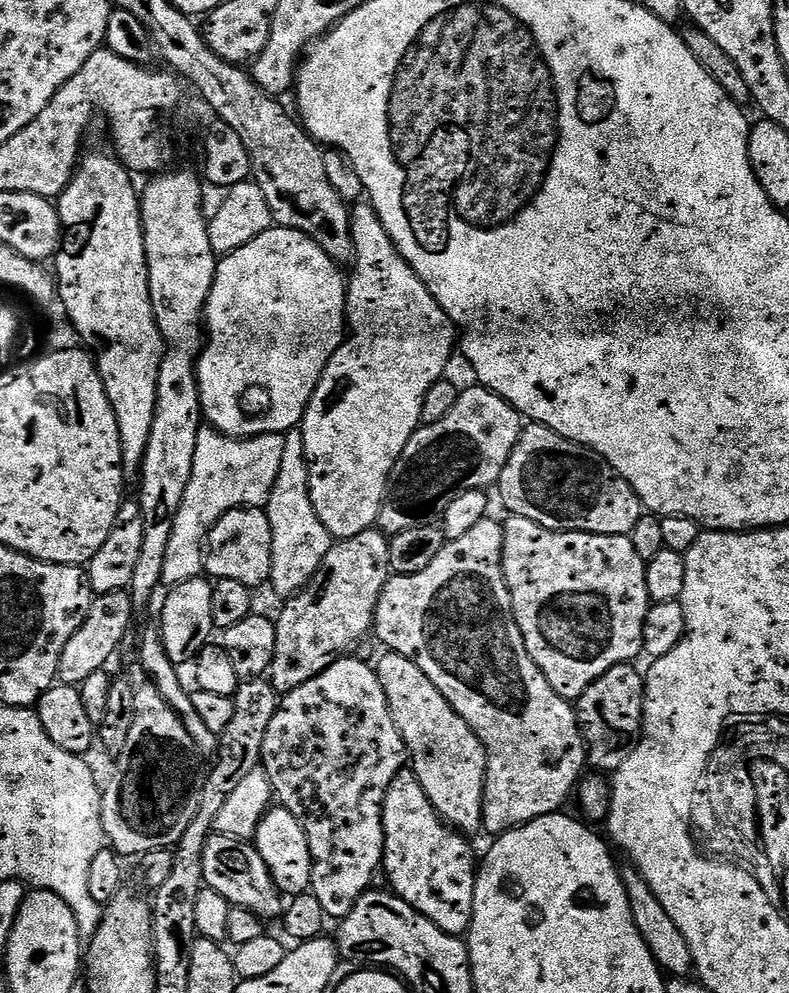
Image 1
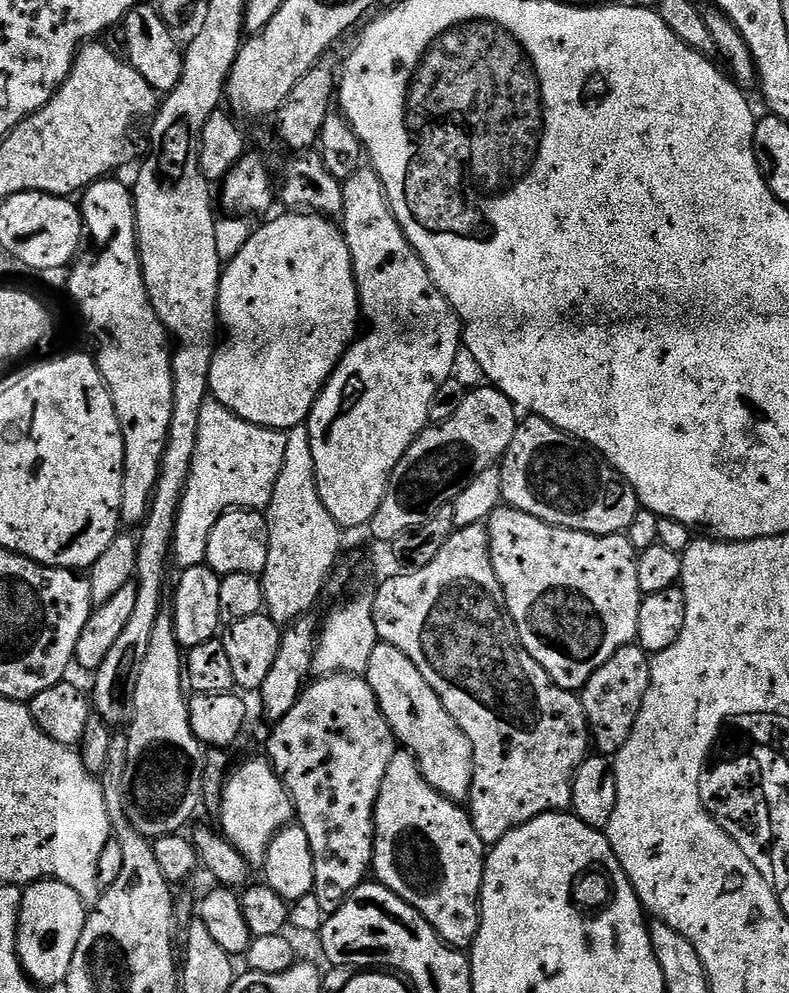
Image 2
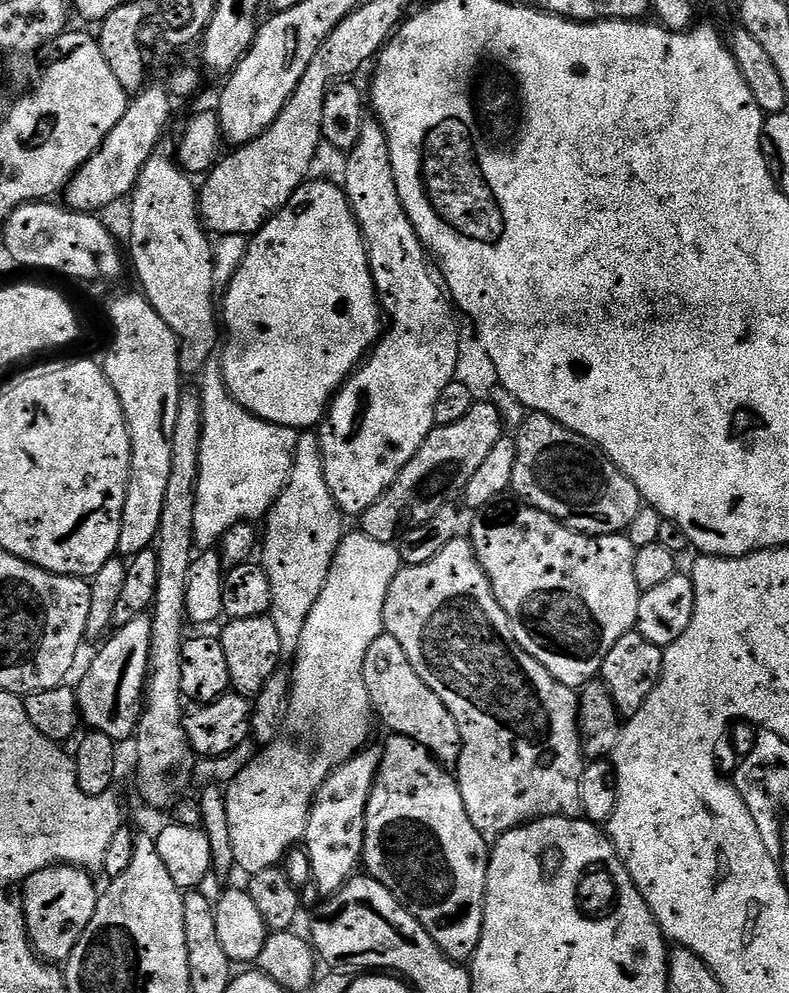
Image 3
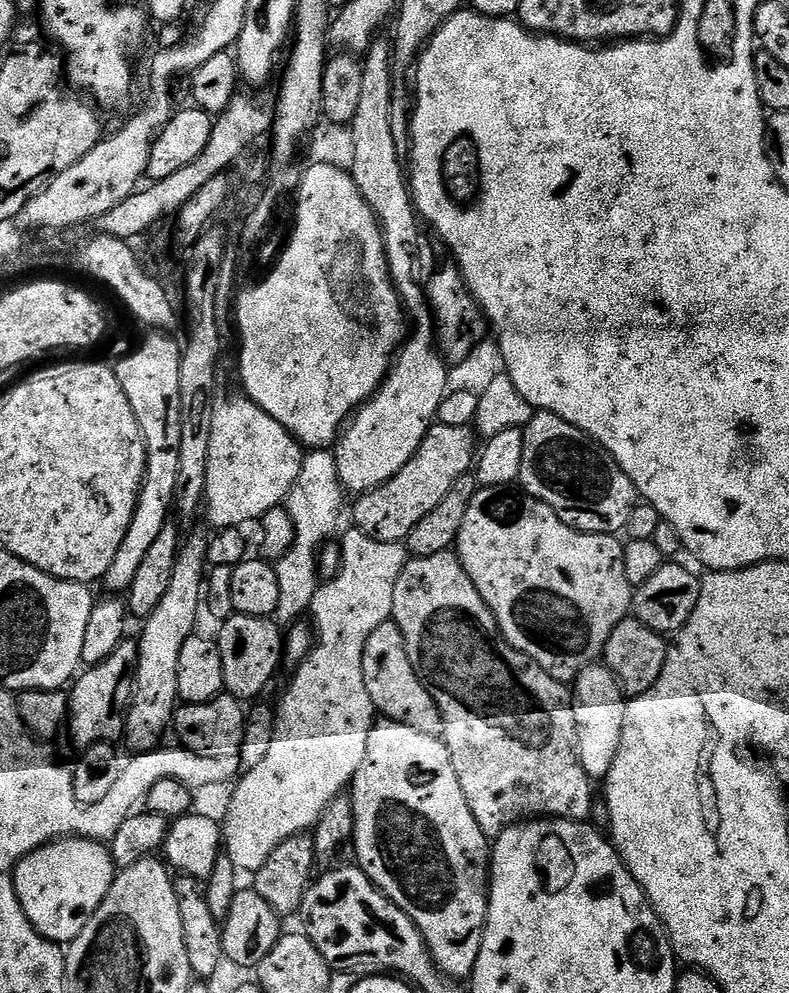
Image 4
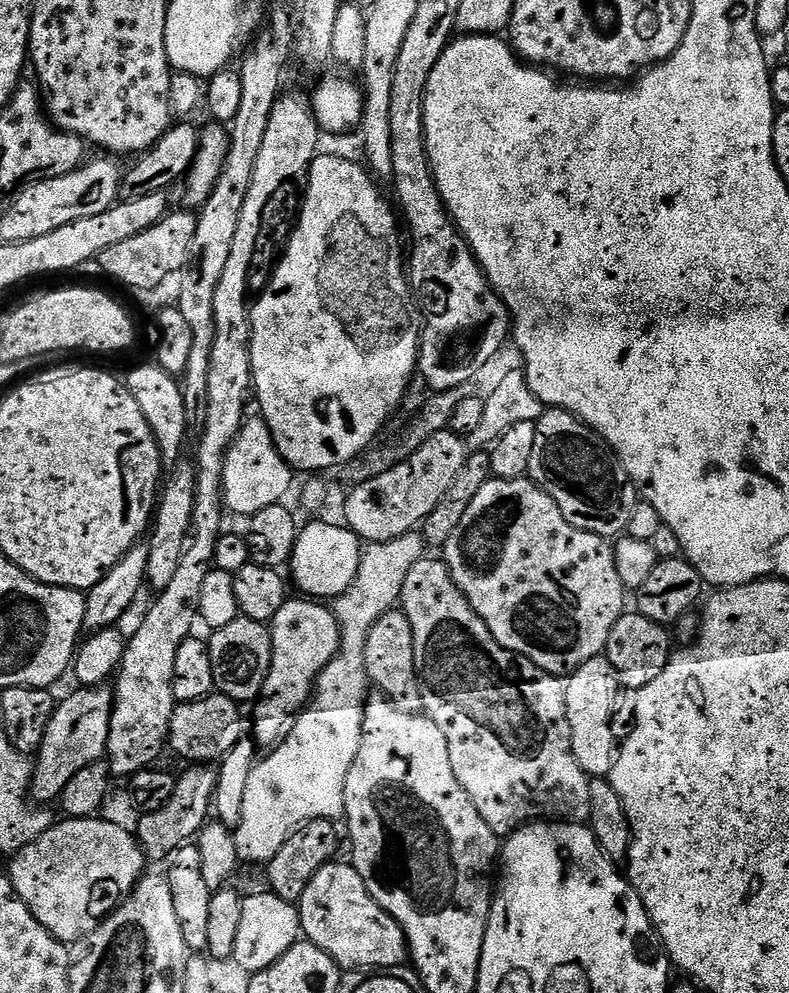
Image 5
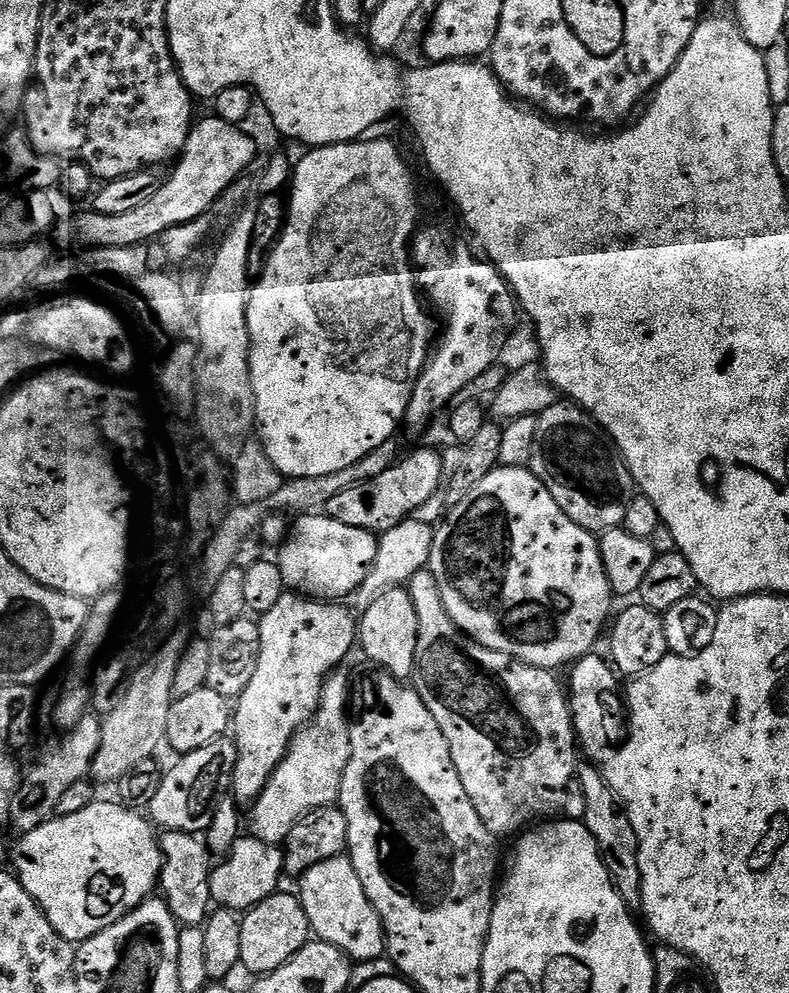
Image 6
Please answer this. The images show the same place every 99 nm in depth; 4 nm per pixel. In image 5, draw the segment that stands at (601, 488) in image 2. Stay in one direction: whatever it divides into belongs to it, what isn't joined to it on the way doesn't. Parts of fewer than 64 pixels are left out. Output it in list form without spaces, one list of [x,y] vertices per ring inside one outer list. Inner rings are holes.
[[[548,408],[539,413],[535,426],[534,450],[530,454],[527,479],[536,483],[546,494],[550,494],[550,498],[554,498],[558,510],[562,510],[562,518],[566,518],[570,526],[605,538],[619,537],[627,529],[630,513],[638,502],[638,493],[615,452],[594,429],[565,408]]]

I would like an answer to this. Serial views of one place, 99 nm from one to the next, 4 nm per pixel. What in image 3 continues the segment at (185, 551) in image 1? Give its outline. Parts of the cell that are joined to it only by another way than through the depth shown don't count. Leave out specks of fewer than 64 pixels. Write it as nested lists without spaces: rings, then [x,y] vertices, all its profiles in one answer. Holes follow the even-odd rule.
[[[223,378],[217,384],[204,384],[204,391],[199,394],[202,402],[202,440],[198,454],[198,490],[194,498],[193,545],[200,550],[212,550],[232,527],[256,520],[263,521],[267,517],[290,478],[300,432],[295,428],[272,424],[246,411],[229,394]]]

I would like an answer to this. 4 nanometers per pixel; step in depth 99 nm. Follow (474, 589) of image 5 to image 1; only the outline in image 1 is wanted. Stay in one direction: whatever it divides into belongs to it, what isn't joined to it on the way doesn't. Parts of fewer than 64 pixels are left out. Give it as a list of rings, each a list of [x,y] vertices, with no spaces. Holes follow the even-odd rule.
[[[509,515],[503,521],[504,526],[504,577],[510,590],[512,599],[512,613],[516,616],[518,626],[522,630],[522,638],[530,658],[542,670],[546,682],[554,686],[554,690],[562,697],[570,701],[577,701],[581,694],[598,679],[606,670],[610,670],[619,664],[635,661],[636,655],[644,652],[644,639],[642,638],[642,626],[646,622],[646,614],[650,607],[648,591],[646,590],[646,561],[634,550],[631,539],[626,536],[599,536],[589,532],[555,532],[546,526],[538,526],[538,522],[530,522],[530,518]]]

